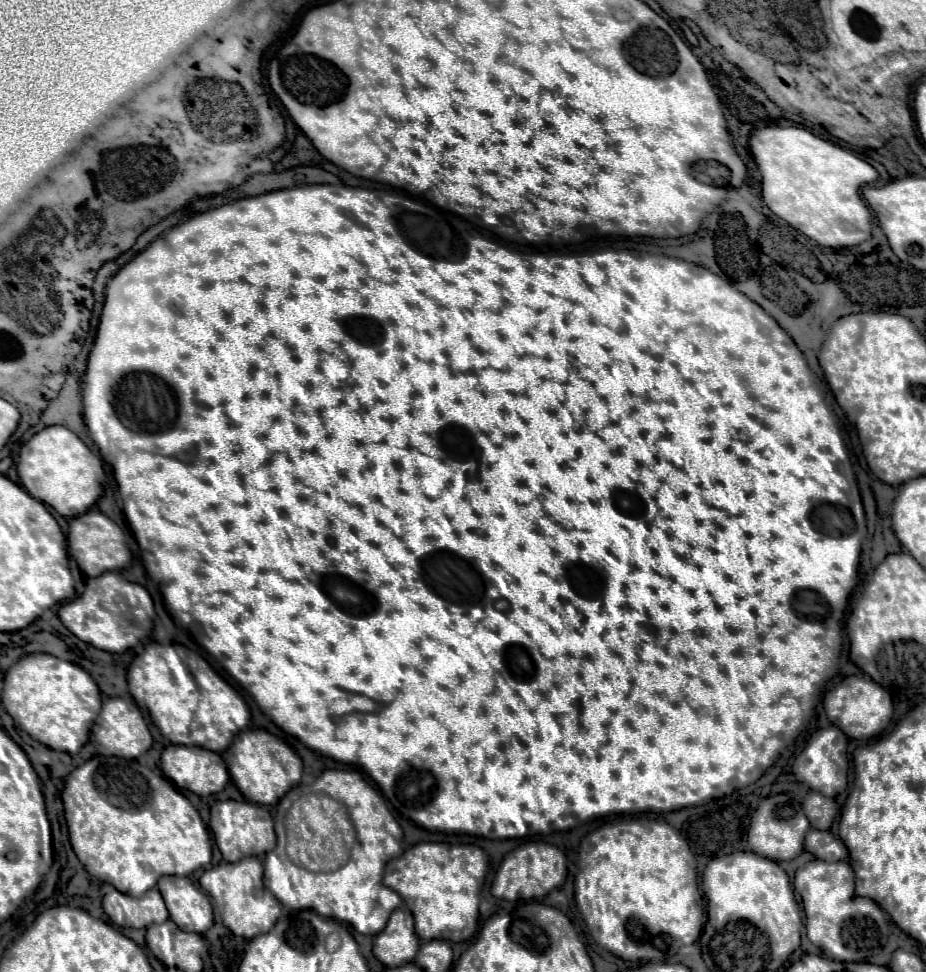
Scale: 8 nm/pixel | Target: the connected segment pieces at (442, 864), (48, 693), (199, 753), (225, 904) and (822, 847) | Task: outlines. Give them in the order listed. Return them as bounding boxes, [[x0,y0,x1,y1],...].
[[383,842,487,942],[1,654,101,754],[161,746,229,796],[199,856,281,938],[805,830,849,860]]

